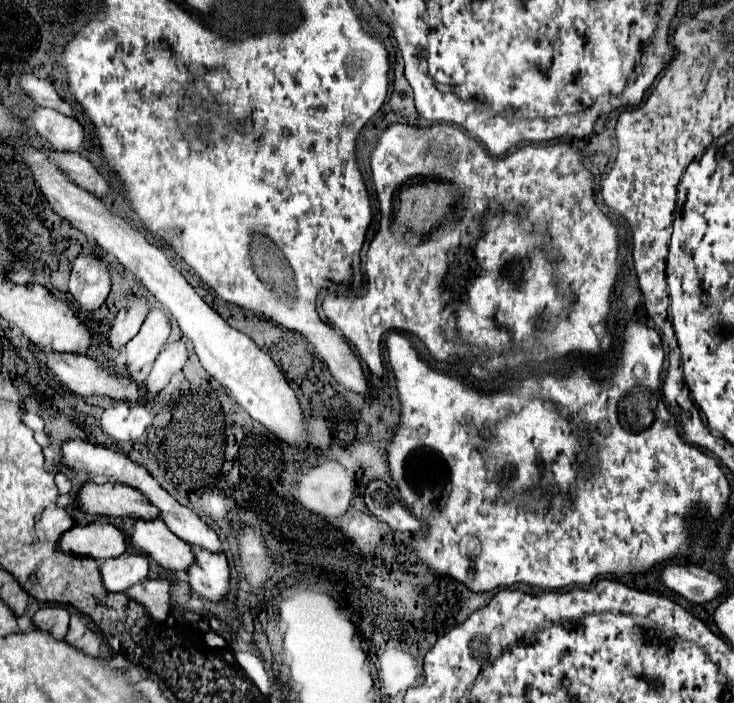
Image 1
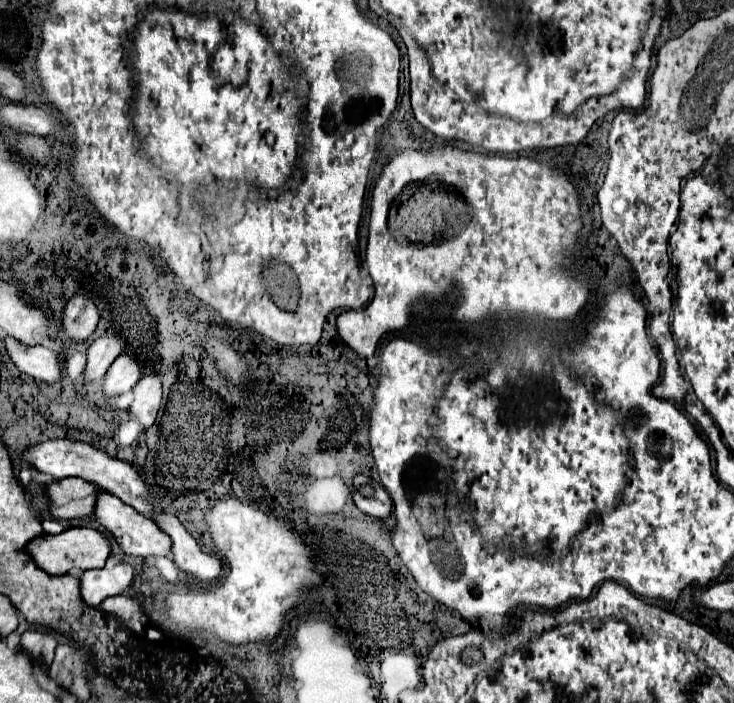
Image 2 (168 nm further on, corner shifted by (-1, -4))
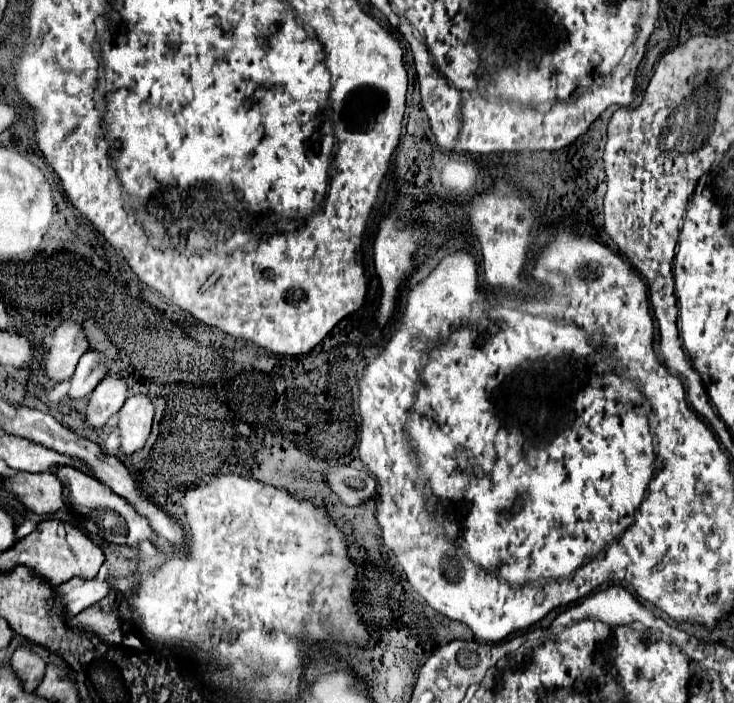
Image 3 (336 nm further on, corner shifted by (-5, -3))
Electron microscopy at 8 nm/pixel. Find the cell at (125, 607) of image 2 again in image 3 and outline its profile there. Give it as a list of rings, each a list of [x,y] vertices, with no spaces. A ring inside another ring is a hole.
[[[99,603],[91,605],[89,609],[81,611],[79,615],[75,615],[73,619],[77,619],[77,623],[81,623],[83,627],[89,627],[89,631],[97,631],[97,635],[101,635],[101,639],[105,639],[107,643],[123,643],[123,629],[121,629],[121,621],[117,615],[113,613],[105,613],[101,609]]]

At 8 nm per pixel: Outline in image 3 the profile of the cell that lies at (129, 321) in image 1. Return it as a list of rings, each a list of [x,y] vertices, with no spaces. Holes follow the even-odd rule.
[[[89,349],[77,365],[77,371],[71,377],[71,389],[69,389],[69,397],[71,399],[83,399],[87,397],[97,385],[99,381],[107,375],[107,361],[101,357],[99,351]]]

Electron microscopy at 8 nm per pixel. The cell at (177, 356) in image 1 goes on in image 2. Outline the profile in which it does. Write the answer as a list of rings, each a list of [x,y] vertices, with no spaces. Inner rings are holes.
[[[147,374],[133,388],[133,404],[129,408],[129,414],[141,424],[143,430],[147,430],[153,426],[157,418],[159,404],[161,404],[161,376]]]

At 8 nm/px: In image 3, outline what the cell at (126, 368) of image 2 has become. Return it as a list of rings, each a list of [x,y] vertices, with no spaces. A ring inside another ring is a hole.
[[[119,373],[107,375],[89,397],[87,421],[93,427],[103,427],[105,421],[117,413],[127,399],[127,383]]]

